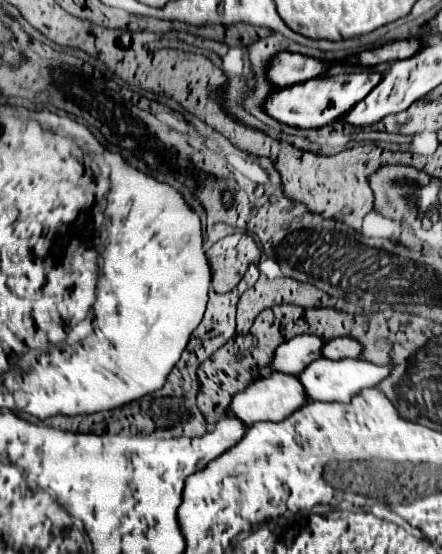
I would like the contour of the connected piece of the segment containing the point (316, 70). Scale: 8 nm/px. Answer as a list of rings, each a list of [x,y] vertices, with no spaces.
[[[283,52],[277,60],[273,60],[273,64],[269,64],[267,80],[273,86],[283,88],[321,74],[325,74],[325,64],[321,64],[321,60],[297,52]]]

